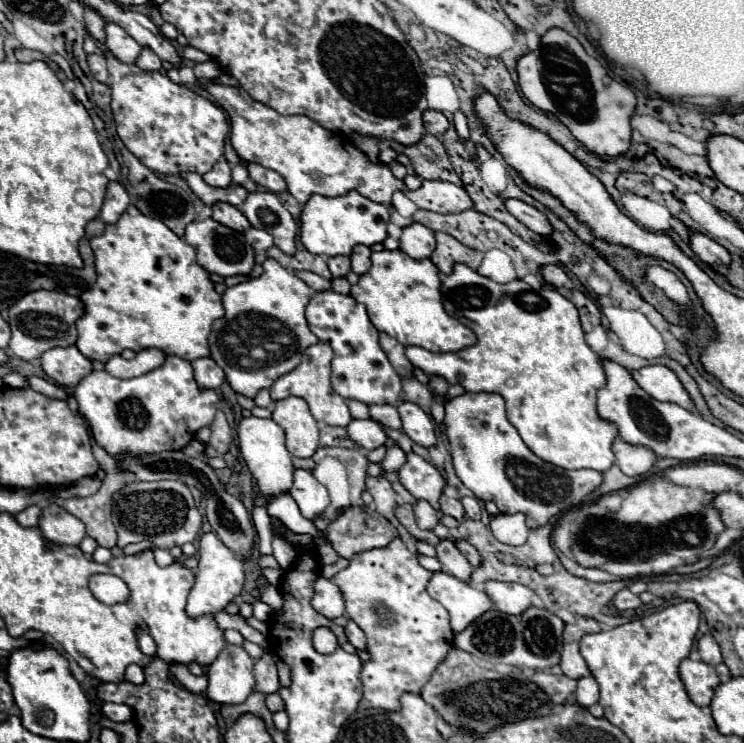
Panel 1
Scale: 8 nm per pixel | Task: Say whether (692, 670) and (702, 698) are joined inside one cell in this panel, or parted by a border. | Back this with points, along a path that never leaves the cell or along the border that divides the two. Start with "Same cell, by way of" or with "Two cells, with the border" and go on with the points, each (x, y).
Same cell, by way of (687, 674), (700, 698)

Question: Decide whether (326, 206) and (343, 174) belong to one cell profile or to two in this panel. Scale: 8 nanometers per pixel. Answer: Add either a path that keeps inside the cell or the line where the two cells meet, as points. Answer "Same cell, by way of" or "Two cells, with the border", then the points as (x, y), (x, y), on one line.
Two cells, with the border (305, 204), (315, 194), (337, 197), (346, 195), (351, 190), (359, 191), (360, 195), (364, 195), (364, 197), (374, 201)

